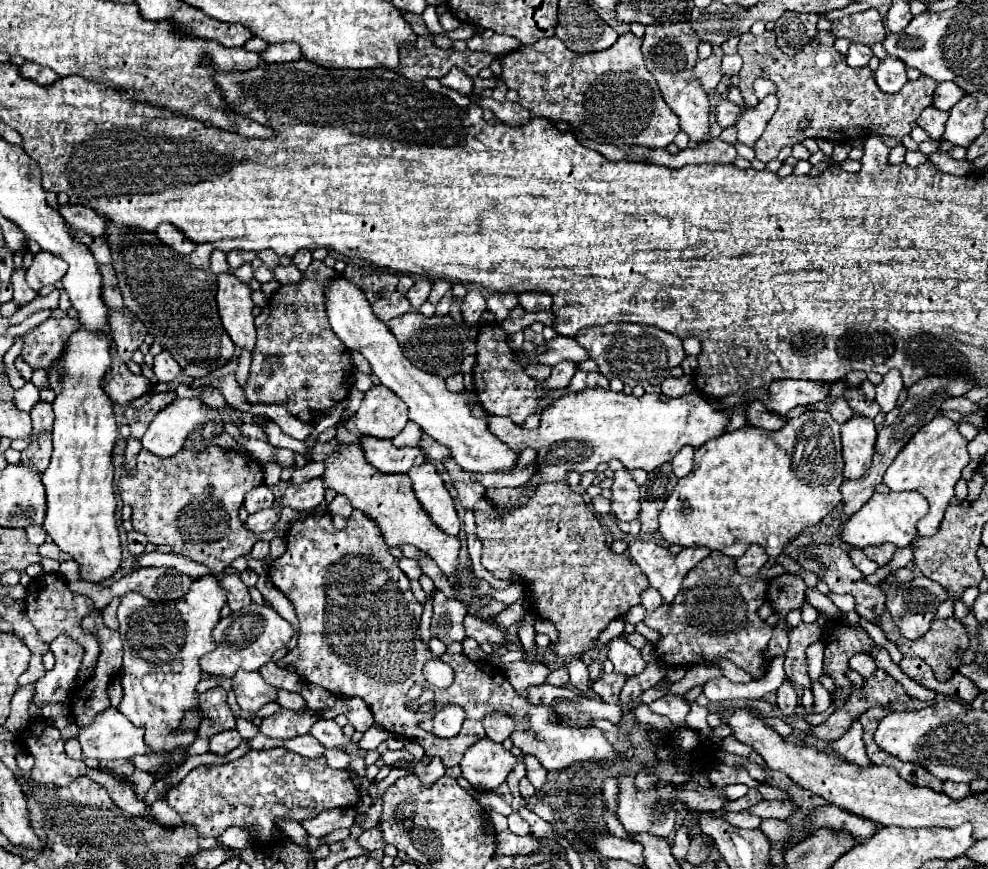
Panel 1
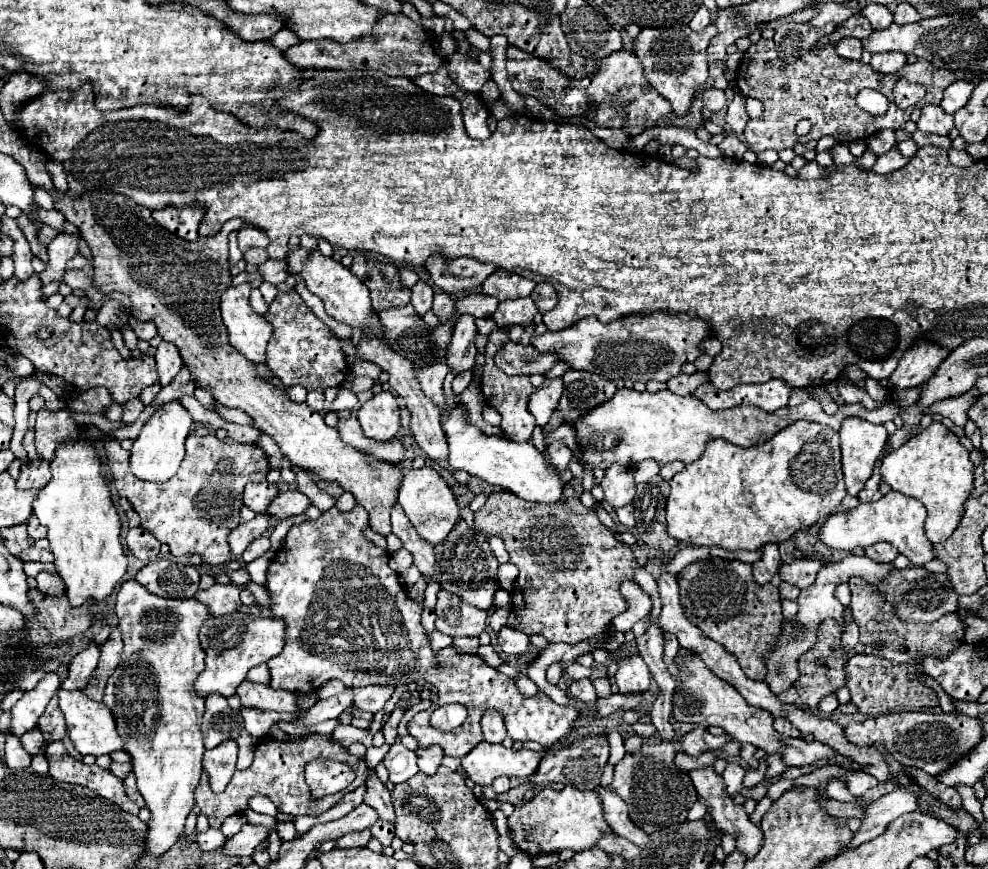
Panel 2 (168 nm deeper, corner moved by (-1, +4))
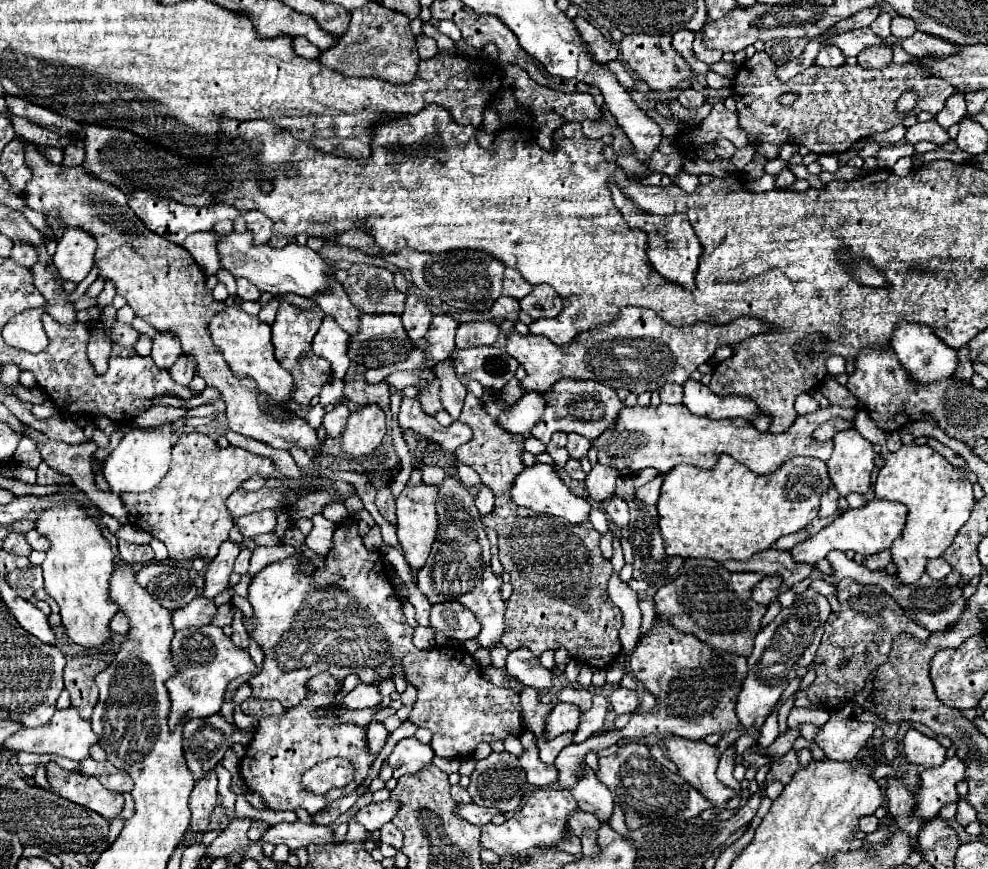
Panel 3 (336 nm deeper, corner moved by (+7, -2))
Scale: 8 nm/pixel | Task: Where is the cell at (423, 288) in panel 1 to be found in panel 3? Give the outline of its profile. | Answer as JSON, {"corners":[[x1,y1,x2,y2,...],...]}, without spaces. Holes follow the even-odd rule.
{"corners":[[415,294,407,296,405,312,401,314,401,318,403,318,403,326,405,326,405,330,413,342,417,342,419,338,425,336,429,322,431,322,431,316,433,314,431,314,427,302,419,300]]}

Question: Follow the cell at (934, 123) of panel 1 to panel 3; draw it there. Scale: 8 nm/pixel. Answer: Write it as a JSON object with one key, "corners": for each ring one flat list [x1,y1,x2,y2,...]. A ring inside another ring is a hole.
{"corners":[[929,120,929,122,917,122,915,126,911,126,905,134,905,140,911,144,927,140,927,142,933,142,937,146,943,146,949,140,949,136,935,120]]}

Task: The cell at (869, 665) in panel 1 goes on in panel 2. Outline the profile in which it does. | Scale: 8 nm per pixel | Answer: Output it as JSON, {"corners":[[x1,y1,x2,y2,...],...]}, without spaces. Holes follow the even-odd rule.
{"corners":[[849,554,841,562,827,564,819,570,817,580,809,588,801,590,801,594,797,598,799,610,797,610,795,618,783,622,781,638,777,640,777,646,773,646,773,654,765,654,765,666,767,666,765,684,769,686,769,690,773,690,773,694,779,696,779,694,787,692,797,682,797,678,799,678,799,668,797,668,799,658,807,652,807,642,813,644,817,640,817,630,819,630,821,620,835,618,843,626,843,604,839,604,839,600,833,596,833,590,837,588,837,584,847,582,851,576,861,576,871,584,879,584,891,570,893,570,891,564,879,564,879,562,873,562,867,556,853,556,853,554]]}

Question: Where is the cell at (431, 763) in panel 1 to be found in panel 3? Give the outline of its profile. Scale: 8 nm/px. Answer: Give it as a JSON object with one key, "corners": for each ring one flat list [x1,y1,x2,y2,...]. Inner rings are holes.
{"corners":[[417,738,401,740,389,756,389,766,393,768,393,776,401,778,405,774,417,774,427,768,433,760,435,752,429,744,421,744]]}

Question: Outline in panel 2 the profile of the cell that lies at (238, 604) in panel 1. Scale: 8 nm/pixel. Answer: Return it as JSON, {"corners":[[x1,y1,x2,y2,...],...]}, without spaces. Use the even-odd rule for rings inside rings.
{"corners":[[213,584,207,590,199,590,195,594,195,598,201,600,201,604,205,604,213,616,223,616,223,614,235,612,241,606,239,592,241,590,233,584,229,584,229,586]]}

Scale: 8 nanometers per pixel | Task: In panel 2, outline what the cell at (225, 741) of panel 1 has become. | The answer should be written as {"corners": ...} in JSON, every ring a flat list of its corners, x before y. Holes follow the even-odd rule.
{"corners":[[227,740,213,750,205,750,203,770,209,774,209,786,213,792,223,792,229,784,237,762,237,742]]}

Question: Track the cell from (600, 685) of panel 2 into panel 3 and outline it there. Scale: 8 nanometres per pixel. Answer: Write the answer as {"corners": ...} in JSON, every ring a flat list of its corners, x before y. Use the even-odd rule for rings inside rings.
{"corners":[[563,688,559,694,557,694,557,700,559,702,573,702,577,704,583,712,587,712,591,708,591,698,593,698,593,692,587,690,587,688]]}

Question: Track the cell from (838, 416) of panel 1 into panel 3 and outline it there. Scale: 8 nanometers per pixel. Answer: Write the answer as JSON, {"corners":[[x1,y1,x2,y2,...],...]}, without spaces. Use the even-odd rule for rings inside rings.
{"corners":[[659,404,659,406,623,406,615,424,609,426,599,438,593,440,593,446,597,448,597,458,599,464,603,466,611,466,619,472,623,472,621,476,631,476,643,468,655,468,661,474,671,472,677,464,689,464,689,466,697,466,697,468,711,468,717,460,719,454,729,454,733,456,737,462,745,464,749,470,753,470,755,474,769,474,775,468,779,468,785,460,793,458,793,456,817,456,823,462,829,460,831,452,833,452,833,442,831,440,815,440,813,438,813,430,821,424,825,424,831,418,841,418,841,406,829,406,829,408,819,408,817,412,805,414,805,416,797,416,795,422,789,426,787,432,781,434,773,434,773,432,759,432,751,422,743,420,743,418,731,418,731,420,705,420,699,418,695,414,691,414,683,404]]}

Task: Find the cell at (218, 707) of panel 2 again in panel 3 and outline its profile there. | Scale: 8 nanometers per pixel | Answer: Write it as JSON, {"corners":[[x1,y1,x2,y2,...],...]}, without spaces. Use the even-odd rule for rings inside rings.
{"corners":[[221,714,195,722,199,722,199,728,183,728,183,748,189,770,195,780,199,780,211,766,221,762,223,754,233,744,231,736,235,734,235,728]]}

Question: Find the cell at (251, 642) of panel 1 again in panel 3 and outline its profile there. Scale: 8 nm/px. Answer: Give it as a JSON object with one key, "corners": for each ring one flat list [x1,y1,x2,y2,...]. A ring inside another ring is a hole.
{"corners":[[213,624,175,632,175,638,171,642,171,652,173,652,173,662,177,664,179,670,177,676,165,682,171,696,171,714,169,714,171,728,179,720,205,718,219,712,227,684,243,674,255,672,255,662,251,660,249,652,245,648,235,646,233,640]]}

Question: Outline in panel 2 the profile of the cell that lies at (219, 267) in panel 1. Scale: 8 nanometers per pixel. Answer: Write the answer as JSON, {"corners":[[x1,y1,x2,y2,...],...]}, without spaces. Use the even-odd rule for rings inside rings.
{"corners":[[232,232,229,237,229,264,237,264,241,258,243,258,243,252,239,250,237,232]]}

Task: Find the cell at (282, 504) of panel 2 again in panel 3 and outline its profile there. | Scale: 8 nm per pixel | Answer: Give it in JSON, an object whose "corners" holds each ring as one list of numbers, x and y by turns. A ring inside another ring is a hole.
{"corners":[[261,510,249,516,237,518,237,526,245,538,255,538,257,534,273,532,277,526,277,512,275,510]]}

